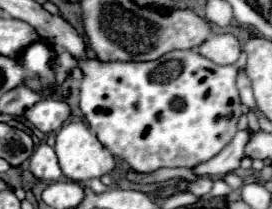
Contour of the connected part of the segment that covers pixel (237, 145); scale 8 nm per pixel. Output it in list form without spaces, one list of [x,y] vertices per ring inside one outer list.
[[[243,129],[243,131],[237,131],[235,139],[215,157],[215,159],[209,159],[207,163],[201,163],[199,167],[195,167],[193,171],[197,175],[213,175],[213,177],[225,177],[227,173],[239,169],[241,161],[245,159],[245,147],[251,139],[251,131],[249,129]]]

